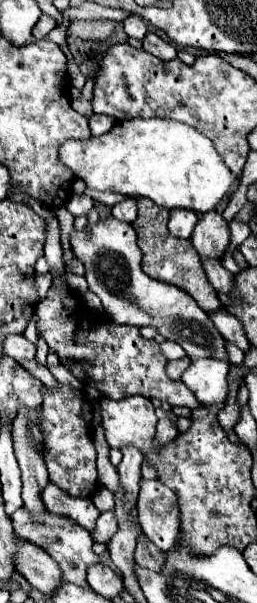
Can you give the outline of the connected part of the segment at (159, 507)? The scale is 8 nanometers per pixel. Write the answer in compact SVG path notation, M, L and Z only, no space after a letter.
M141 479L139 487L137 509L141 531L161 551L167 551L179 537L179 497L159 479Z

